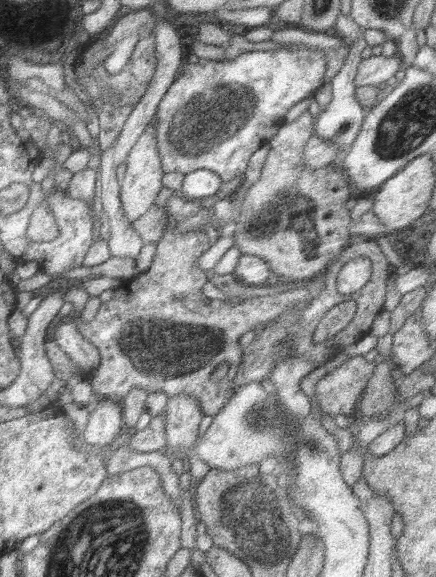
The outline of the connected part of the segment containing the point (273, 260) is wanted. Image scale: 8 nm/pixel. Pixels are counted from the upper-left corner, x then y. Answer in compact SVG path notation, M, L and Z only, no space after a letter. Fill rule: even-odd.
M304 112L298 120L292 124L284 124L278 130L278 136L270 140L270 152L266 156L262 176L260 180L250 186L242 206L242 218L236 224L236 232L232 238L236 238L234 248L238 248L244 256L256 256L264 258L272 272L282 276L282 282L292 286L302 286L312 276L320 276L328 272L328 268L344 254L348 248L348 186L350 178L348 172L340 164L332 164L324 170L312 170L306 166L306 148L308 142L316 136L316 118L312 118L310 112Z

